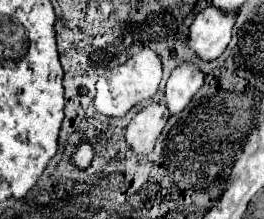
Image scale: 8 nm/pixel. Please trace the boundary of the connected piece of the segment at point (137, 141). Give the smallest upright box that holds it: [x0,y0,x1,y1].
[126,102,170,156]

